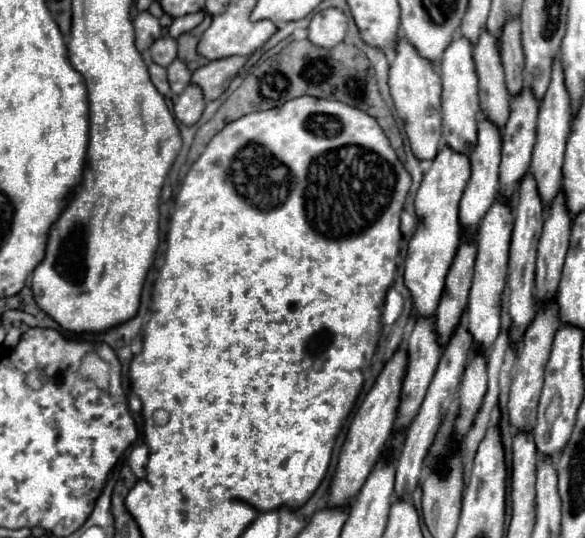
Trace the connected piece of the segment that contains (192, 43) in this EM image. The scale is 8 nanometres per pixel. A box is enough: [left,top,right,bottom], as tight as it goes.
[178,16,212,72]

